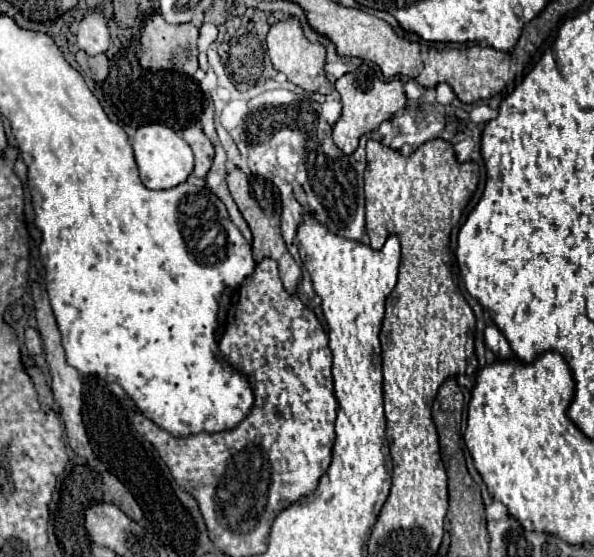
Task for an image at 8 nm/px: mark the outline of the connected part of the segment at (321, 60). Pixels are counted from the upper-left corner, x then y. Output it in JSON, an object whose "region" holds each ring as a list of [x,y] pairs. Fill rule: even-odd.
{"region":[[[288,17],[284,21],[274,23],[270,27],[270,31],[268,31],[266,43],[268,43],[268,53],[270,53],[270,59],[272,59],[272,65],[278,71],[286,73],[288,79],[294,85],[300,85],[304,91],[310,91],[310,93],[314,93],[314,91],[318,91],[318,93],[330,93],[332,85],[330,85],[330,81],[326,79],[326,73],[324,73],[326,47],[322,43],[318,43],[318,41],[306,39],[298,17]]]}

